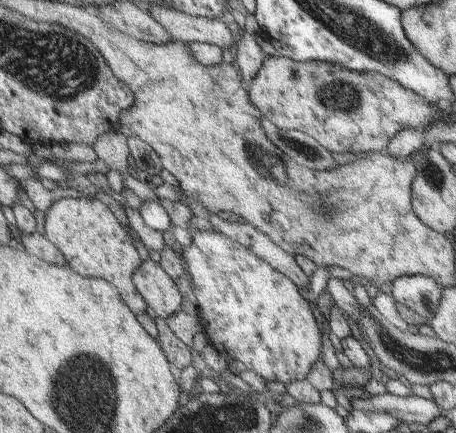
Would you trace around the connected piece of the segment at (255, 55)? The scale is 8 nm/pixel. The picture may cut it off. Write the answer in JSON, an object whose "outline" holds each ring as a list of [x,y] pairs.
{"outline":[[[241,31],[239,33],[240,39],[237,39],[234,44],[236,48],[235,60],[247,90],[251,79],[256,75],[262,60],[266,57],[265,53],[260,50],[258,43],[254,40],[254,36],[254,34],[251,36]]]}

